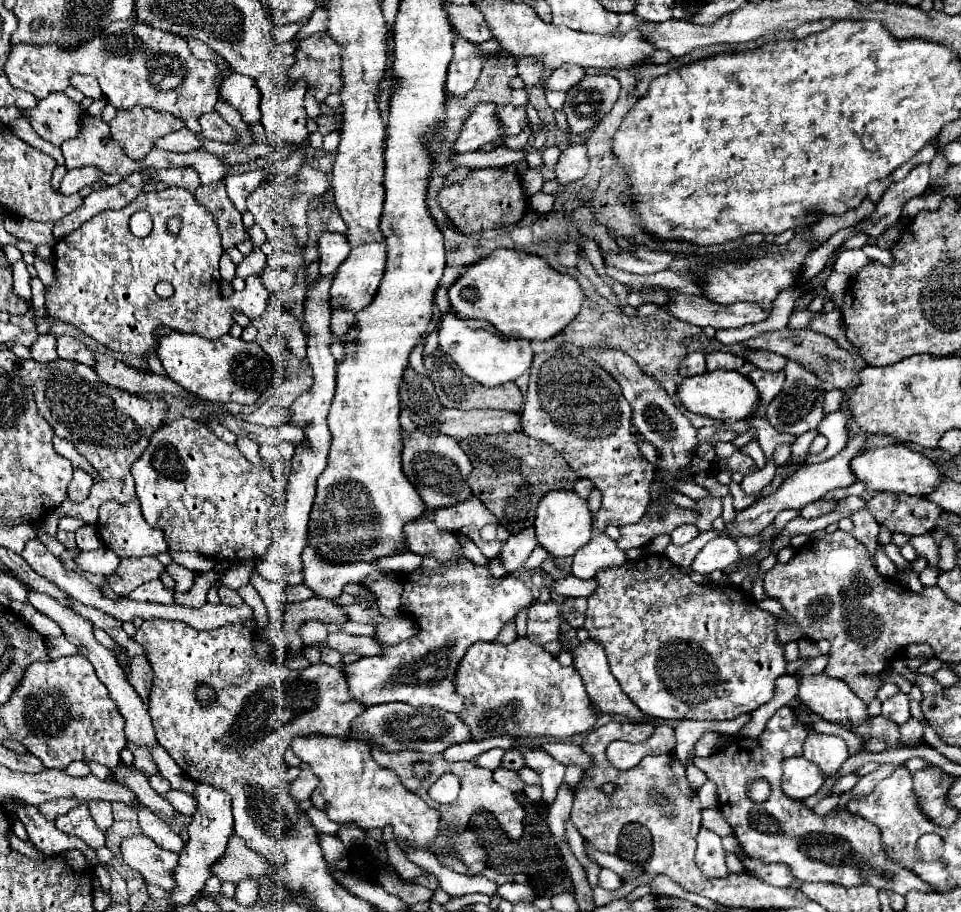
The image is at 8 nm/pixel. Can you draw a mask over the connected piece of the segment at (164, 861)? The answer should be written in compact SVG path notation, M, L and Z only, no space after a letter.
M133 835L123 839L119 853L131 869L143 875L147 883L157 885L165 891L171 891L173 887L171 871L177 863L177 857L179 857L177 853L159 847L153 839L145 835Z

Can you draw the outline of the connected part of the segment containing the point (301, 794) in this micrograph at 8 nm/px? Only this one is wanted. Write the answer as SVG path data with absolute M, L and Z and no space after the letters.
M301 771L299 777L295 781L291 781L291 797L299 803L305 801L305 797L309 797L309 793L313 791L313 787L317 785L315 775L311 775L311 771Z

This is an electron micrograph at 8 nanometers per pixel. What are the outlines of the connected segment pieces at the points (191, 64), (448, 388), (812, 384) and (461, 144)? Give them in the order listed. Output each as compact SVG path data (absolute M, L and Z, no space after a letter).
M119 21L111 23L107 31L101 31L91 43L77 47L75 51L57 45L19 45L13 47L5 73L13 87L23 89L37 99L47 97L51 91L65 91L69 87L69 75L93 75L107 101L117 109L131 109L133 105L147 105L159 111L169 111L183 119L193 133L200 133L197 117L213 109L215 75L217 67L211 61L197 59L183 37L171 35L149 27L143 21Z
M441 349L437 351L437 355L429 355L423 359L423 365L435 385L435 393L439 397L439 401L445 407L455 407L455 409L503 409L503 411L521 411L523 409L523 395L519 391L519 387L515 383L507 383L507 385L499 385L499 387L483 387L479 383L475 383L473 379L469 379L461 367L455 365L453 359L449 359L447 353L443 353Z
M787 359L787 365L785 365L785 375L787 375L787 381L783 385L783 391L769 403L767 407L767 421L781 433L791 433L795 437L803 435L805 431L811 431L811 429L817 429L819 423L823 421L823 417L827 415L823 411L823 401L825 401L825 389L821 385L821 379L807 371L801 363L797 363L795 359Z
M483 103L473 109L463 131L455 143L455 153L469 153L481 149L485 143L495 143L505 139L505 127L495 115L495 103Z

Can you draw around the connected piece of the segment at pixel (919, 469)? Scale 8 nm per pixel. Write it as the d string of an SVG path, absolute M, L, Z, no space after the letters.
M889 445L865 451L853 459L851 469L855 477L867 485L869 491L891 491L891 493L907 493L917 497L927 497L945 479L931 459L927 459L923 453L911 451L905 445Z

